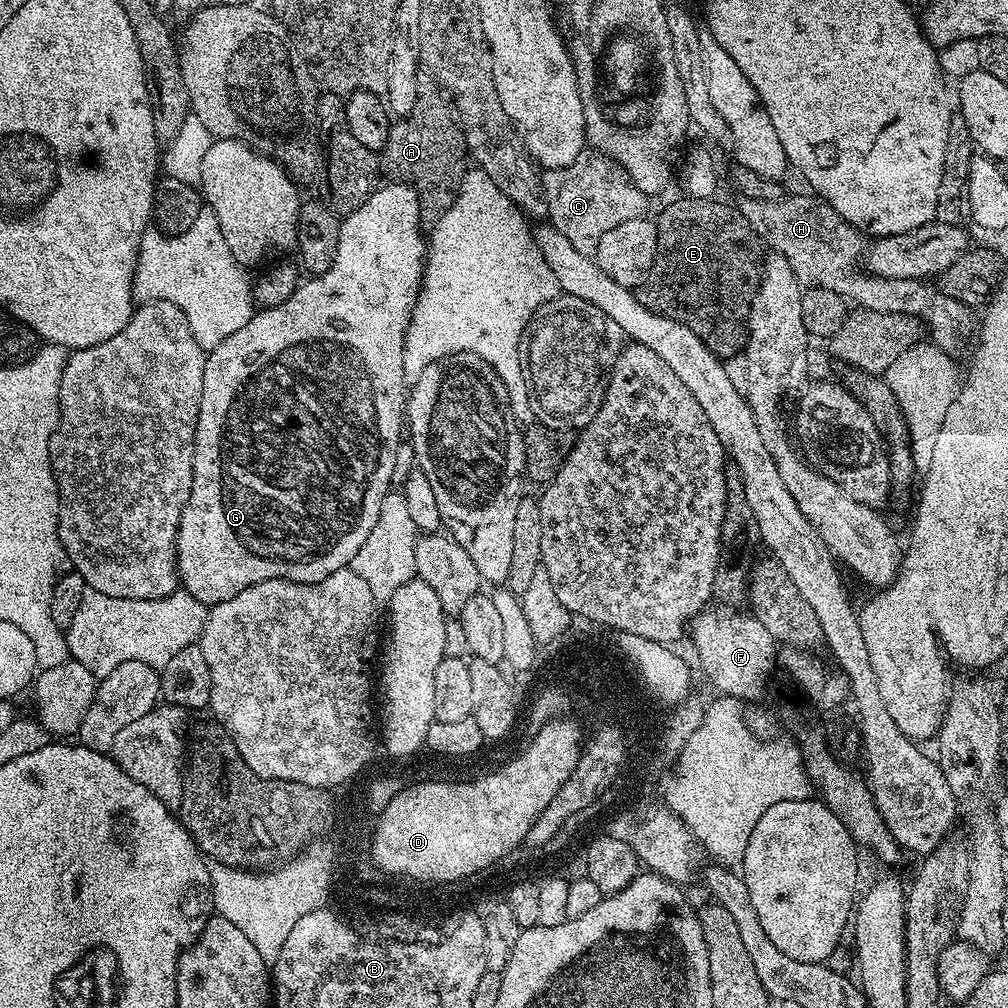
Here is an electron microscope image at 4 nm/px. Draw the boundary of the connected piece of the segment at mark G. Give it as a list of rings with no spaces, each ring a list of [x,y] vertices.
[[[388,182],[388,183],[392,183],[392,184],[388,184],[388,185],[386,185],[386,184],[387,184],[387,183],[385,183],[385,184],[384,184],[384,185],[383,185],[383,186],[380,186],[380,187],[377,187],[377,190],[376,190],[376,192],[375,192],[375,193],[374,193],[374,194],[370,194],[370,198],[366,198],[366,202],[362,202],[362,206],[358,206],[358,210],[354,210],[354,211],[353,211],[353,212],[351,212],[351,214],[350,214],[350,215],[349,215],[349,216],[346,216],[346,217],[343,217],[343,219],[341,219],[341,222],[340,222],[340,233],[339,233],[339,234],[338,234],[338,250],[337,250],[337,251],[336,251],[336,253],[335,253],[335,254],[334,254],[334,262],[333,262],[333,263],[332,263],[332,265],[331,265],[331,266],[330,266],[330,267],[328,267],[328,268],[327,268],[327,270],[326,270],[326,271],[325,271],[325,272],[321,272],[321,273],[319,273],[319,274],[316,274],[316,275],[313,275],[313,276],[312,276],[312,277],[311,277],[311,278],[308,278],[308,281],[306,281],[306,282],[305,282],[305,284],[304,284],[304,281],[303,281],[303,282],[300,282],[300,283],[297,283],[297,285],[296,285],[296,289],[295,289],[295,290],[294,290],[294,294],[293,294],[293,295],[292,295],[292,297],[290,297],[290,298],[289,298],[289,299],[288,299],[288,300],[287,300],[287,301],[286,301],[286,302],[282,302],[282,303],[281,303],[281,304],[279,304],[279,305],[278,305],[278,306],[274,306],[274,307],[273,307],[273,308],[266,308],[266,307],[261,307],[261,308],[260,308],[260,309],[259,309],[259,311],[257,311],[257,312],[256,312],[256,313],[255,313],[255,314],[254,314],[254,315],[253,315],[253,316],[252,316],[252,317],[251,317],[251,318],[250,318],[250,322],[246,322],[246,323],[245,323],[245,324],[244,324],[244,325],[243,325],[243,326],[242,326],[242,330],[234,330],[234,334],[230,334],[230,338],[226,338],[226,339],[225,339],[225,340],[224,340],[224,341],[223,341],[223,342],[221,342],[221,343],[220,343],[220,345],[218,345],[218,347],[216,347],[216,348],[213,348],[213,349],[211,349],[211,351],[209,351],[209,352],[208,352],[208,353],[207,353],[207,356],[206,356],[206,359],[205,359],[205,362],[204,362],[204,373],[203,373],[203,374],[202,374],[202,402],[201,402],[201,403],[200,403],[200,409],[199,409],[199,410],[198,410],[198,426],[197,426],[197,427],[196,427],[196,441],[195,441],[195,442],[194,442],[194,478],[193,478],[193,479],[192,479],[192,485],[191,485],[191,486],[190,486],[190,494],[189,494],[189,495],[188,495],[188,501],[187,501],[187,502],[186,502],[186,506],[185,506],[185,507],[184,507],[184,509],[183,509],[183,510],[182,510],[182,518],[181,518],[181,519],[180,519],[180,525],[179,525],[179,526],[178,526],[178,538],[177,538],[177,539],[176,539],[176,574],[177,574],[177,577],[178,577],[178,580],[179,580],[179,583],[180,583],[180,584],[181,584],[181,585],[182,585],[182,588],[183,588],[183,591],[185,591],[185,592],[188,592],[188,593],[189,593],[189,594],[190,594],[190,595],[192,595],[192,596],[193,596],[193,597],[194,597],[194,598],[198,598],[198,602],[202,602],[202,603],[203,603],[203,604],[206,604],[206,605],[209,605],[209,606],[211,606],[211,605],[213,605],[213,604],[221,604],[221,603],[222,603],[222,602],[226,602],[226,598],[234,598],[234,594],[242,594],[242,590],[246,590],[246,589],[247,589],[247,588],[249,588],[249,587],[250,587],[250,586],[254,586],[254,585],[255,585],[255,584],[257,584],[257,583],[258,583],[258,582],[266,582],[266,581],[267,581],[267,580],[293,580],[293,581],[294,581],[294,582],[298,582],[298,583],[299,583],[299,584],[313,584],[313,583],[314,583],[314,582],[322,582],[322,578],[330,578],[330,574],[334,574],[334,570],[342,570],[342,569],[343,569],[343,568],[346,568],[346,567],[349,567],[349,565],[351,565],[351,562],[352,562],[352,559],[353,559],[353,558],[354,558],[354,554],[358,554],[358,550],[362,550],[362,542],[366,542],[366,537],[367,537],[367,536],[368,536],[368,535],[369,535],[369,534],[370,534],[370,530],[374,530],[374,522],[378,522],[378,510],[382,510],[382,498],[383,498],[383,497],[384,497],[384,495],[385,495],[385,494],[387,494],[387,493],[388,493],[388,491],[390,491],[390,489],[391,489],[391,488],[392,488],[392,487],[393,487],[393,484],[392,484],[392,475],[394,475],[394,474],[395,474],[395,472],[396,472],[396,451],[398,451],[398,450],[399,450],[399,448],[400,448],[400,436],[401,436],[401,440],[402,440],[402,425],[403,425],[403,424],[404,424],[404,423],[405,423],[405,420],[406,420],[406,405],[407,405],[407,403],[408,403],[408,393],[409,393],[409,391],[410,391],[410,388],[409,388],[409,385],[408,385],[408,384],[407,384],[407,383],[406,383],[406,381],[405,381],[405,379],[404,379],[404,367],[403,367],[403,366],[402,366],[402,354],[403,354],[403,353],[404,353],[404,343],[405,343],[405,342],[406,342],[406,330],[407,330],[407,329],[408,329],[408,327],[409,327],[409,326],[410,326],[410,322],[411,322],[411,321],[412,321],[412,311],[413,311],[413,310],[414,310],[414,306],[415,306],[415,305],[416,305],[416,299],[417,299],[417,298],[418,298],[418,294],[419,294],[419,293],[420,293],[420,284],[421,284],[421,283],[422,283],[422,282],[423,282],[423,280],[424,280],[424,261],[425,261],[425,259],[426,259],[426,236],[425,236],[425,233],[423,233],[423,234],[422,234],[422,233],[420,233],[420,200],[419,200],[419,198],[418,198],[418,197],[416,197],[416,195],[418,195],[418,192],[417,192],[417,189],[416,189],[416,188],[415,188],[415,187],[413,187],[413,185],[411,185],[411,184],[405,184],[405,183],[403,183],[403,182]]]

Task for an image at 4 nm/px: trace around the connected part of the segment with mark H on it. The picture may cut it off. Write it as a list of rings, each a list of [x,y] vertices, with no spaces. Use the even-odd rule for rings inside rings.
[[[815,194],[807,195],[785,195],[778,200],[741,199],[738,204],[741,214],[746,218],[746,222],[750,222],[750,226],[754,226],[761,241],[773,253],[784,256],[786,262],[790,262],[790,270],[794,270],[801,289],[825,288],[826,290],[834,290],[834,294],[838,294],[853,305],[862,308],[878,310],[882,314],[915,316],[917,320],[922,322],[927,335],[928,332],[932,335],[929,337],[931,343],[935,344],[936,347],[949,354],[957,354],[956,352],[962,351],[964,343],[971,336],[973,339],[978,328],[977,317],[972,317],[975,316],[973,309],[946,294],[942,294],[940,287],[928,280],[887,280],[881,276],[872,275],[871,272],[862,267],[862,261],[866,256],[866,240],[862,233],[854,226],[850,226],[850,222],[842,219],[838,210],[831,208],[825,200],[820,199]]]

